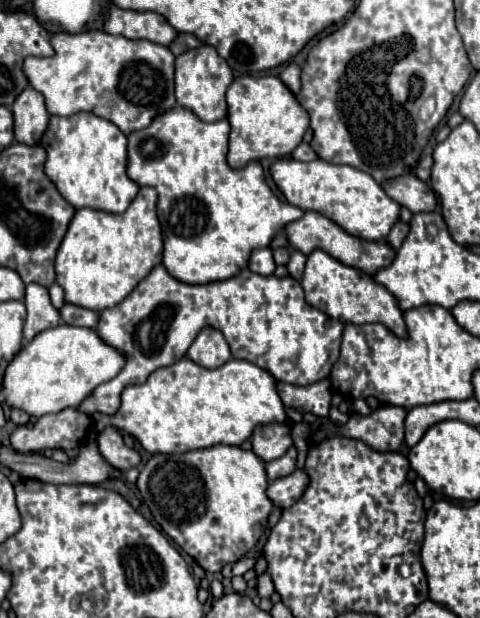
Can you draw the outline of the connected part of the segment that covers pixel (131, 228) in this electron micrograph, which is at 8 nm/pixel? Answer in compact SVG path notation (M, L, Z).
M145 186L139 190L135 200L123 214L111 214L93 208L81 208L75 212L55 258L57 284L65 290L65 300L69 304L101 312L105 308L113 308L115 304L119 304L161 262L161 258L163 236L157 218L157 190Z

